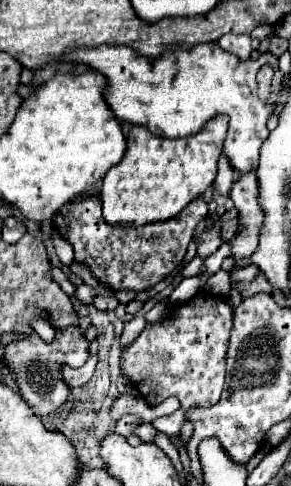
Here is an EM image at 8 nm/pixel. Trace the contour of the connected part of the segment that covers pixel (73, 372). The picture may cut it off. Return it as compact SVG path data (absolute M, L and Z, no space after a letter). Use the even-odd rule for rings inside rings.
M92 354L92 356L88 358L88 362L86 362L82 368L62 366L62 378L64 378L66 386L70 386L70 388L78 388L78 386L84 386L84 384L92 378L94 368L96 368L96 354Z

